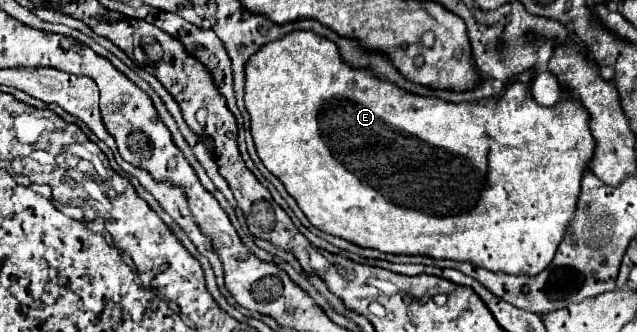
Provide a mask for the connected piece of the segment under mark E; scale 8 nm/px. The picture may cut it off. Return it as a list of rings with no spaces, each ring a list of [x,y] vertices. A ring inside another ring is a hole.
[[[291,31],[287,33],[283,39],[279,41],[271,41],[267,45],[263,45],[255,55],[249,57],[247,65],[245,65],[245,109],[251,117],[251,135],[253,135],[253,141],[255,141],[255,147],[257,147],[257,155],[259,159],[263,161],[263,165],[285,185],[287,193],[297,201],[297,205],[301,207],[301,211],[307,215],[307,219],[311,221],[311,225],[315,225],[317,229],[325,231],[325,233],[331,233],[331,235],[337,235],[345,241],[351,241],[359,247],[369,247],[369,249],[379,249],[383,253],[403,253],[403,255],[427,255],[427,257],[435,257],[435,259],[453,259],[453,261],[471,261],[475,263],[477,267],[483,267],[483,269],[489,269],[489,271],[507,271],[507,273],[513,273],[513,275],[519,275],[519,273],[525,273],[525,275],[537,275],[541,273],[553,259],[563,235],[565,235],[565,227],[567,223],[573,219],[573,213],[575,213],[575,207],[577,207],[577,195],[579,195],[579,187],[581,187],[581,177],[583,173],[587,171],[587,159],[591,157],[591,147],[593,147],[593,139],[591,139],[591,131],[587,131],[587,115],[583,115],[583,107],[567,107],[567,103],[563,103],[563,99],[555,105],[555,107],[541,107],[533,101],[531,93],[529,93],[529,83],[513,83],[507,87],[507,91],[503,93],[503,97],[497,97],[497,99],[487,99],[487,101],[479,101],[479,103],[445,103],[441,99],[431,99],[431,97],[417,97],[417,95],[407,95],[403,89],[399,89],[397,85],[393,83],[385,83],[385,81],[379,81],[375,79],[369,71],[365,69],[351,69],[349,65],[345,65],[341,59],[339,59],[339,49],[333,41],[321,37],[321,35],[315,35],[311,31]]]

